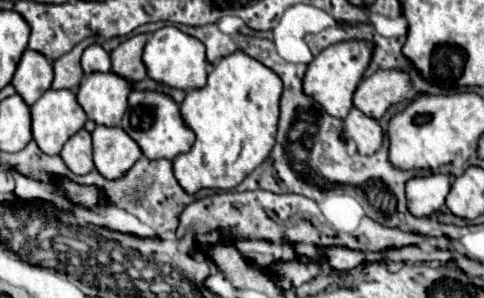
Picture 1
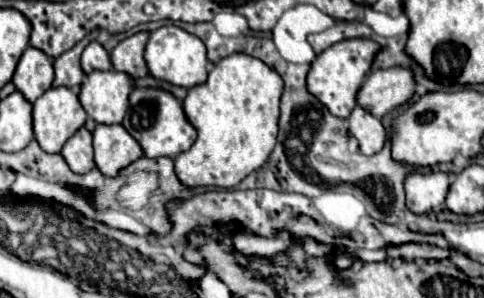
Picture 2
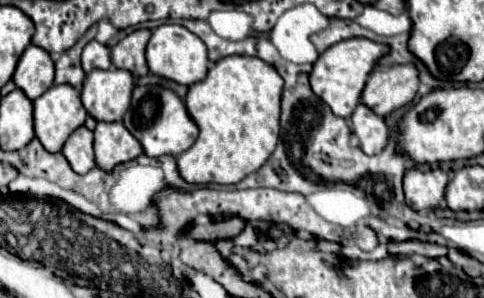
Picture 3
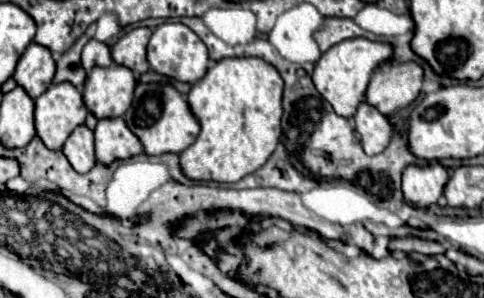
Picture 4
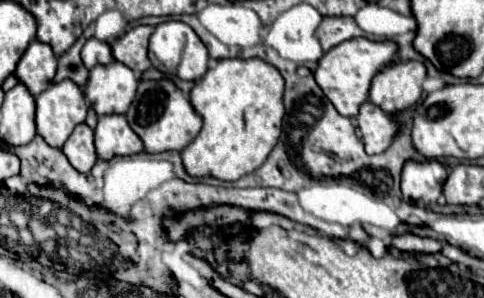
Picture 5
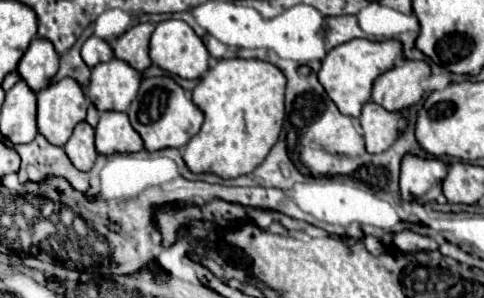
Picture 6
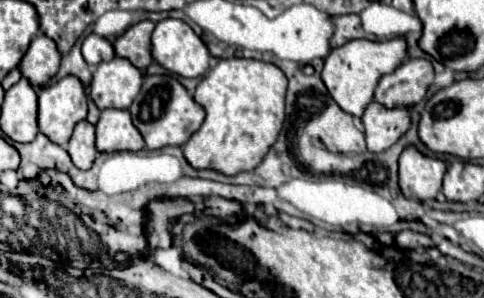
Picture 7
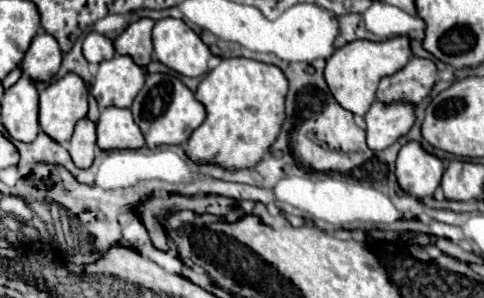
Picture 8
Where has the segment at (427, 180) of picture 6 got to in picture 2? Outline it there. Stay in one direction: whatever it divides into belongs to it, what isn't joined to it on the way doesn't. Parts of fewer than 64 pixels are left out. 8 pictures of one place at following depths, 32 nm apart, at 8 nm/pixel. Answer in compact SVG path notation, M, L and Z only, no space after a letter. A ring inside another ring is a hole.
M444 172L410 174L404 182L406 206L414 214L426 214L436 206L442 206L450 188L450 178Z

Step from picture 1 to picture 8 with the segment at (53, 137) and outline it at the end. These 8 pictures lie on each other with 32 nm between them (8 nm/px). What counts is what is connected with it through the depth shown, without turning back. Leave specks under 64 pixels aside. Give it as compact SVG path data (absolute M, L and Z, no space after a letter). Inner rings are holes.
M66 74L40 92L40 128L58 144L70 140L78 120L88 112L88 90L76 74Z

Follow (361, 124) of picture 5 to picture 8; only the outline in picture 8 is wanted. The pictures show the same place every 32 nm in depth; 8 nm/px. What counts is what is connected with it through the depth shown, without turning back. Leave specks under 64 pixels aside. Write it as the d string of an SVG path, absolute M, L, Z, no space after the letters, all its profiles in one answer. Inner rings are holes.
M374 102L364 116L366 142L374 152L386 150L398 138L402 138L414 124L414 106L406 102L382 104Z

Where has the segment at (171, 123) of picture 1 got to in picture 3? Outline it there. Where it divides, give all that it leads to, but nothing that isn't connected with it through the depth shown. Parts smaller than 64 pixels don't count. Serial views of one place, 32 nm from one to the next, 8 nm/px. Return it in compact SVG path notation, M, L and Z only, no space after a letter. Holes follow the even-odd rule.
M136 86L132 92L132 106L124 114L124 126L136 140L140 140L144 154L150 158L158 158L164 154L178 156L188 150L198 138L198 128L186 112L182 98L178 98L172 90L162 86Z

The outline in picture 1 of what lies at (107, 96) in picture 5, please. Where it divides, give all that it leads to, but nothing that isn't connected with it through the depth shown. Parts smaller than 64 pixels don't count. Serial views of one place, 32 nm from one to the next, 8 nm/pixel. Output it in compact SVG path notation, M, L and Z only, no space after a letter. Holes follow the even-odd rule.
M94 72L84 76L76 98L94 124L118 126L128 108L130 90L128 82L114 72Z

